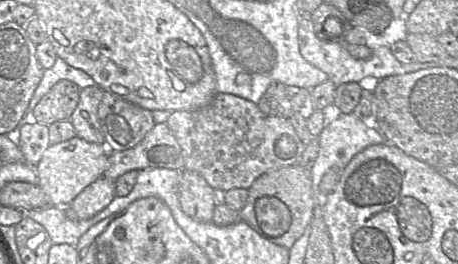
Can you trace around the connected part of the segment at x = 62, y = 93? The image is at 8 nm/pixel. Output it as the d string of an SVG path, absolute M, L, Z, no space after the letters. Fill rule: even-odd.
M70 80L54 84L34 107L32 114L37 122L51 125L57 121L70 120L77 107L81 88Z

